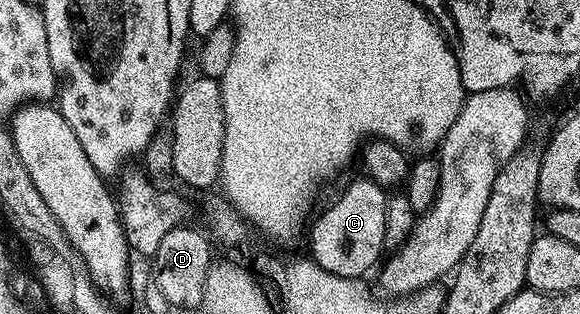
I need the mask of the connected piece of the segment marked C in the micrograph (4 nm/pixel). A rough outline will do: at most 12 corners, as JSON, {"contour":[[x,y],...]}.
{"contour":[[358,177],[312,220],[312,260],[362,278],[382,262],[386,188]]}

